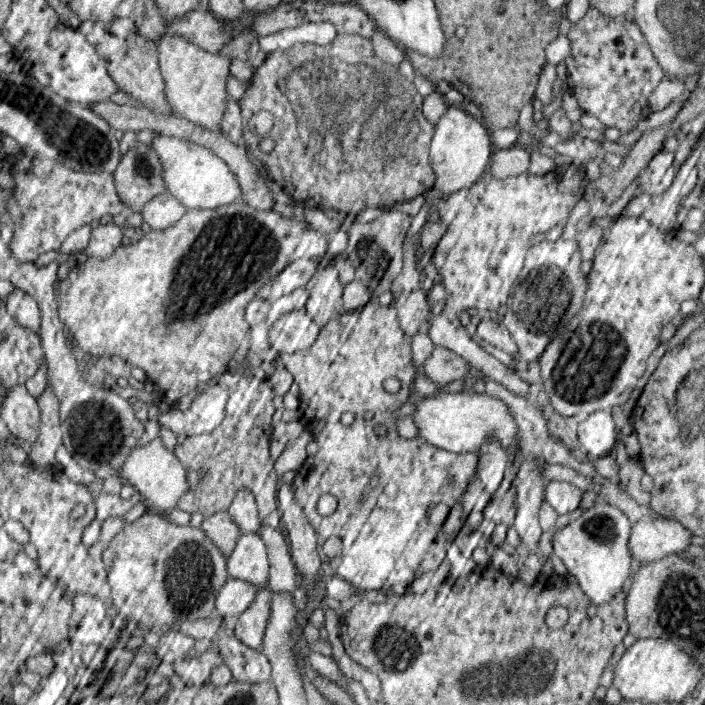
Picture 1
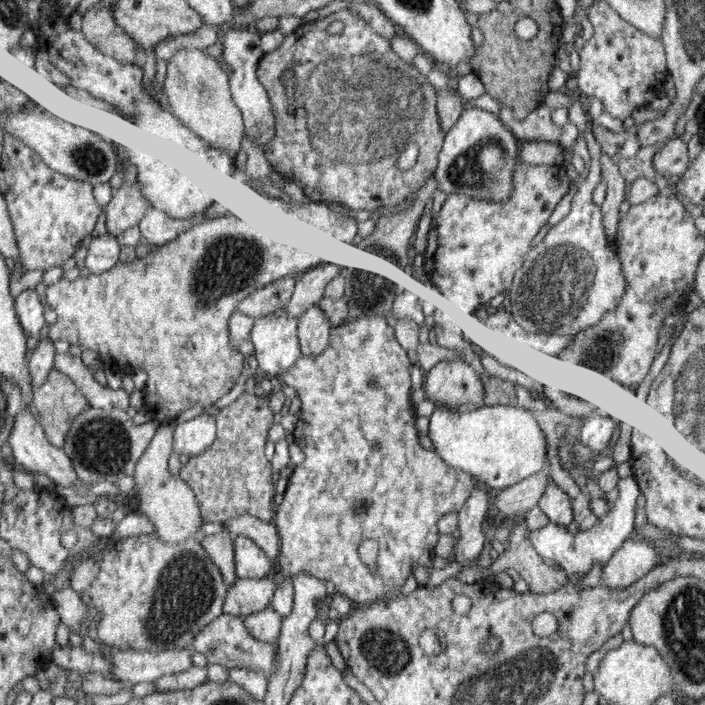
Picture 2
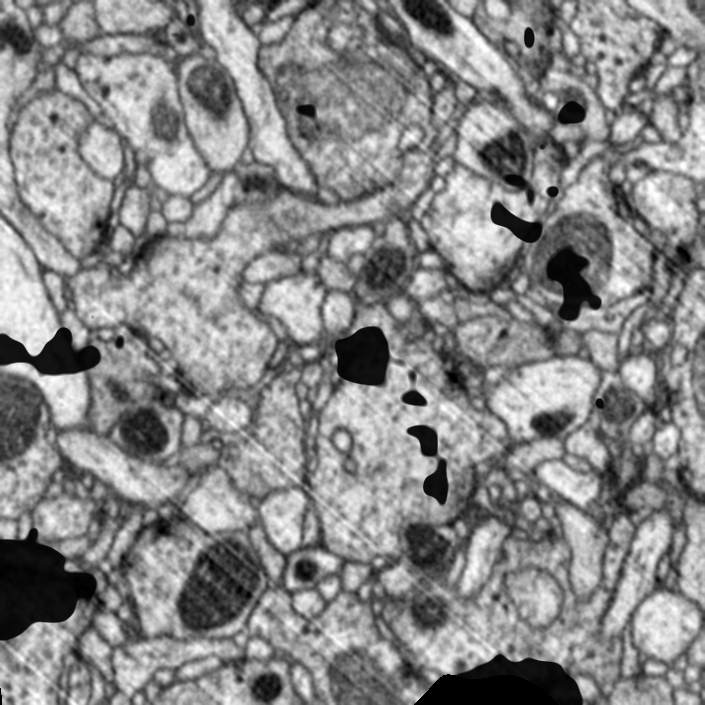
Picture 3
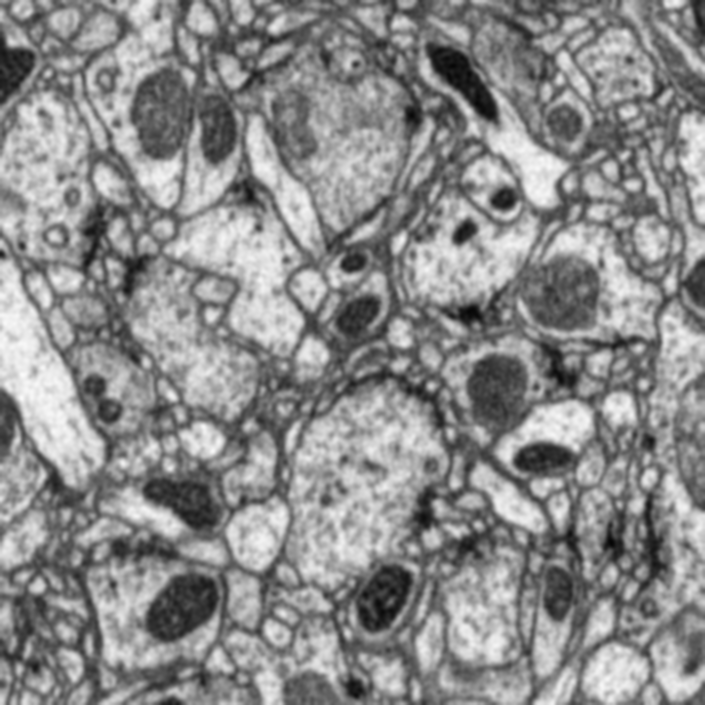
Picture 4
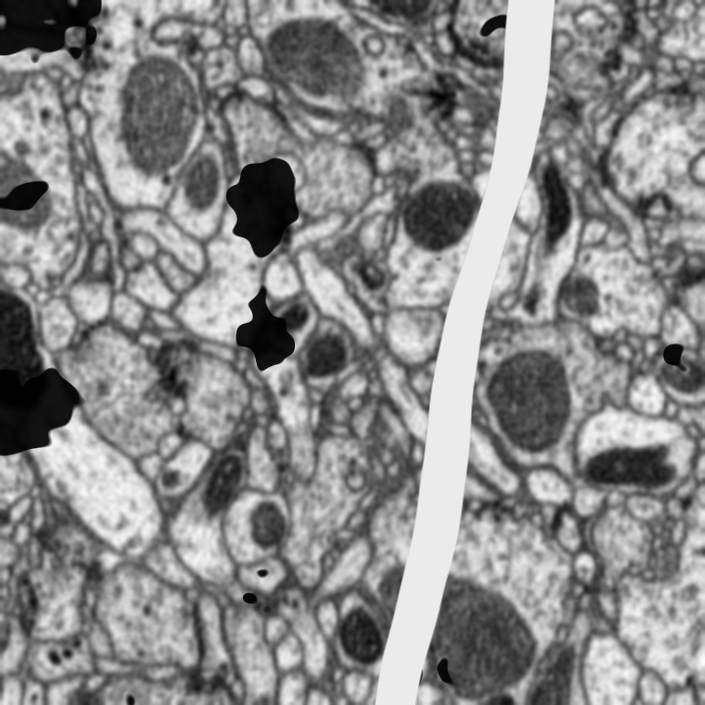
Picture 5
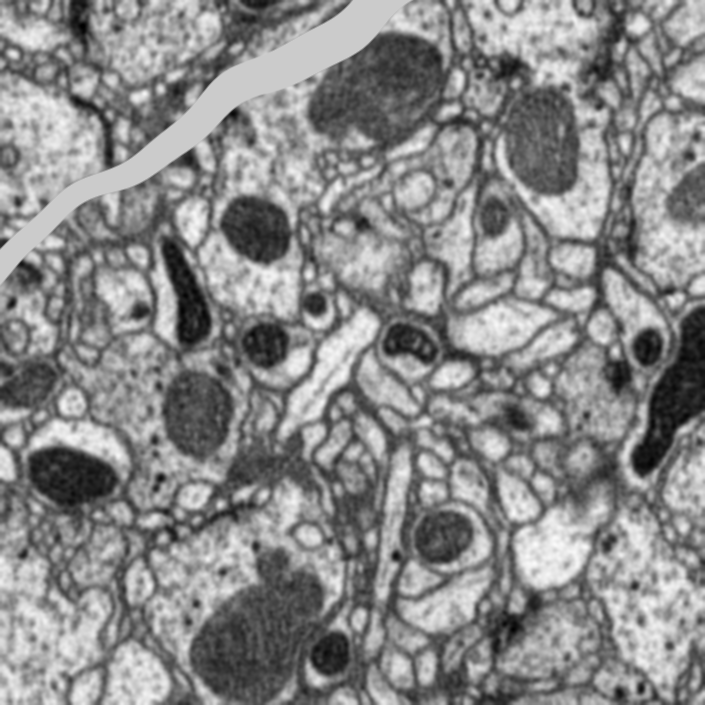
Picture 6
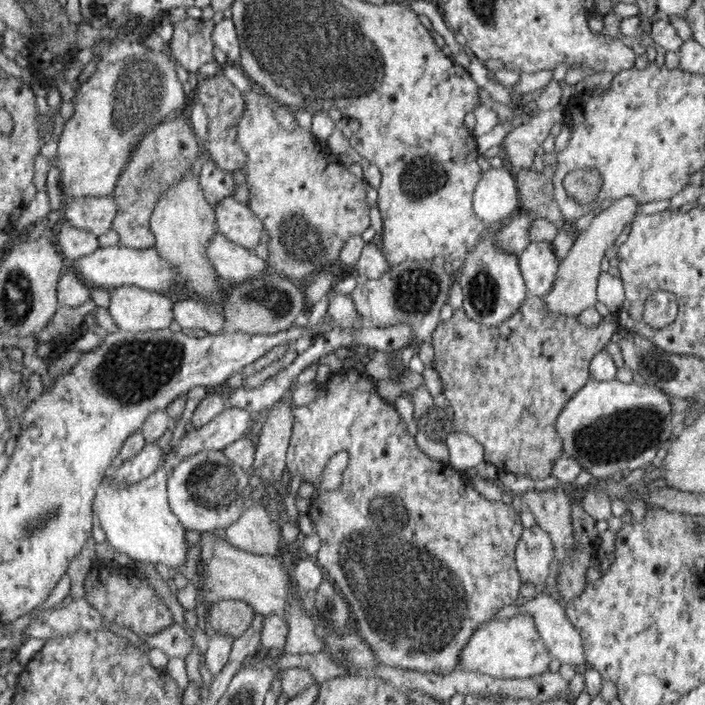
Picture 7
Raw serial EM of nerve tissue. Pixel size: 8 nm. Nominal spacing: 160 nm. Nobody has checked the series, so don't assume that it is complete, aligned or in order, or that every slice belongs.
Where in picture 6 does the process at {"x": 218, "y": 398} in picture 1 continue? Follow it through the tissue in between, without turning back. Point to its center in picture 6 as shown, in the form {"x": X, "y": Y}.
{"x": 512, "y": 494}

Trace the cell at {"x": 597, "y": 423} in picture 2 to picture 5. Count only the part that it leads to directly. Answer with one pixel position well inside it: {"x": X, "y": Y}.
{"x": 647, "y": 396}

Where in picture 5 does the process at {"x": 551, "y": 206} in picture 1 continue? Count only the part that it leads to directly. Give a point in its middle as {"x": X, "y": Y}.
{"x": 444, "y": 247}

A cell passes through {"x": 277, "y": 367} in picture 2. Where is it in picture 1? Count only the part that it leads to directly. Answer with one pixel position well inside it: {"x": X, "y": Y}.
{"x": 295, "y": 332}

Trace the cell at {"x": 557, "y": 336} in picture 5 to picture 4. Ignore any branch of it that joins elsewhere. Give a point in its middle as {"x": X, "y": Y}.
{"x": 498, "y": 379}

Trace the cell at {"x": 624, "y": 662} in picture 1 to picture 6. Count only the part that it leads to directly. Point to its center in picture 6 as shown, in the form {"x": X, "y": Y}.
{"x": 136, "y": 682}

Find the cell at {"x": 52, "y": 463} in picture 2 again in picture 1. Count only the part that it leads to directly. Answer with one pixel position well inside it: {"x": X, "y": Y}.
{"x": 21, "y": 412}

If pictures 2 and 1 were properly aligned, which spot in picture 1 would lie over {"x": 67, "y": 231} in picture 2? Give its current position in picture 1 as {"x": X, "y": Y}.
{"x": 71, "y": 224}

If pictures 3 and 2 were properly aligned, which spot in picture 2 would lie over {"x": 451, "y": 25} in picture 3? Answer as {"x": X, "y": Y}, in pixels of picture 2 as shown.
{"x": 460, "y": 41}

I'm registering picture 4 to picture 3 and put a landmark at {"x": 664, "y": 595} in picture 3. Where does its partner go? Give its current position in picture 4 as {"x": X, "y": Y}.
{"x": 625, "y": 640}

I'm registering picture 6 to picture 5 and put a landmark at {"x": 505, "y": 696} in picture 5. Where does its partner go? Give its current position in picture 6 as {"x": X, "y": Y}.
{"x": 228, "y": 704}

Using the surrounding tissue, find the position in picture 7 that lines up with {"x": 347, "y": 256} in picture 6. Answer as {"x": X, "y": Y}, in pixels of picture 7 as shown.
{"x": 328, "y": 205}

